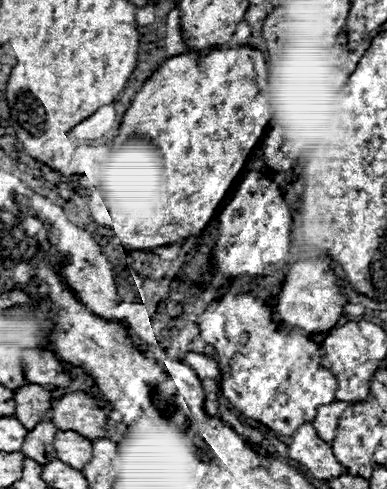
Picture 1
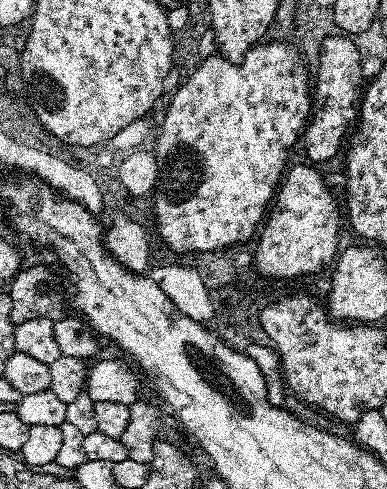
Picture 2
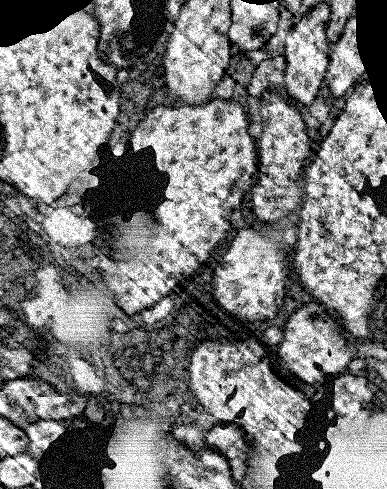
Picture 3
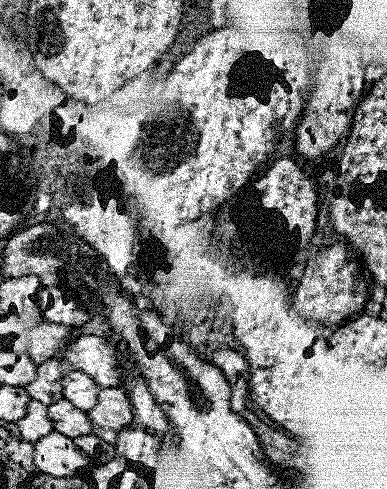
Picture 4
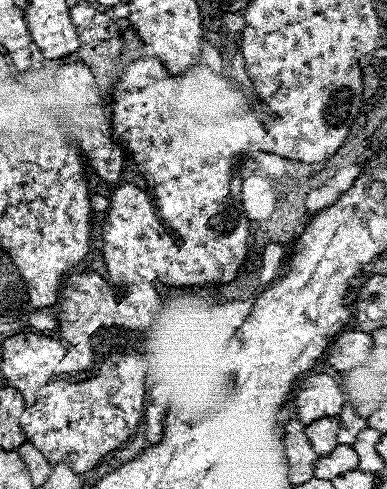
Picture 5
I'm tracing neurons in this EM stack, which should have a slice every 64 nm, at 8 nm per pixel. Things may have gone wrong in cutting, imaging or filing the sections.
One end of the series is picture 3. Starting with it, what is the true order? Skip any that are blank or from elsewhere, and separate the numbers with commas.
3, 4, 1, 2, 5

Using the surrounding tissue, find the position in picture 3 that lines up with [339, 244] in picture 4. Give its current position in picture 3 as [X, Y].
[308, 309]

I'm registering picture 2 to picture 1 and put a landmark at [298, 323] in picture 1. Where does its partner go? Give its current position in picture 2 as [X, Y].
[356, 309]

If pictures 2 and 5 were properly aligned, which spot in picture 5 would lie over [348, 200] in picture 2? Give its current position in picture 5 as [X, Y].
[86, 222]

